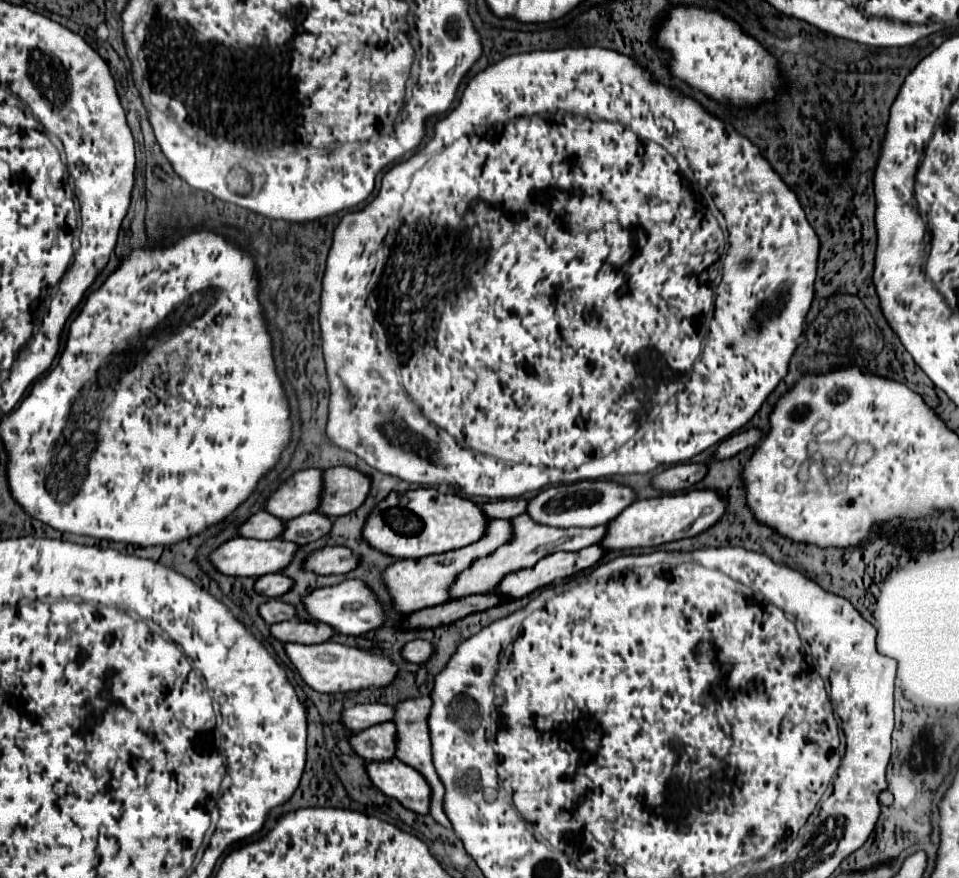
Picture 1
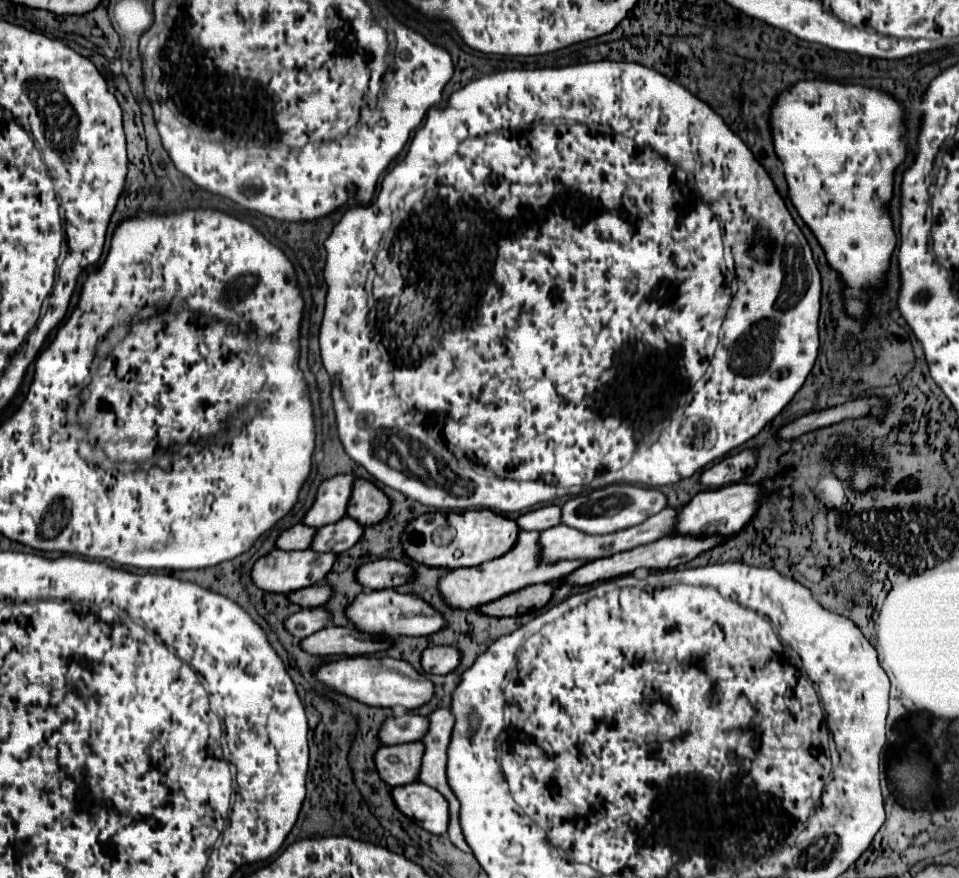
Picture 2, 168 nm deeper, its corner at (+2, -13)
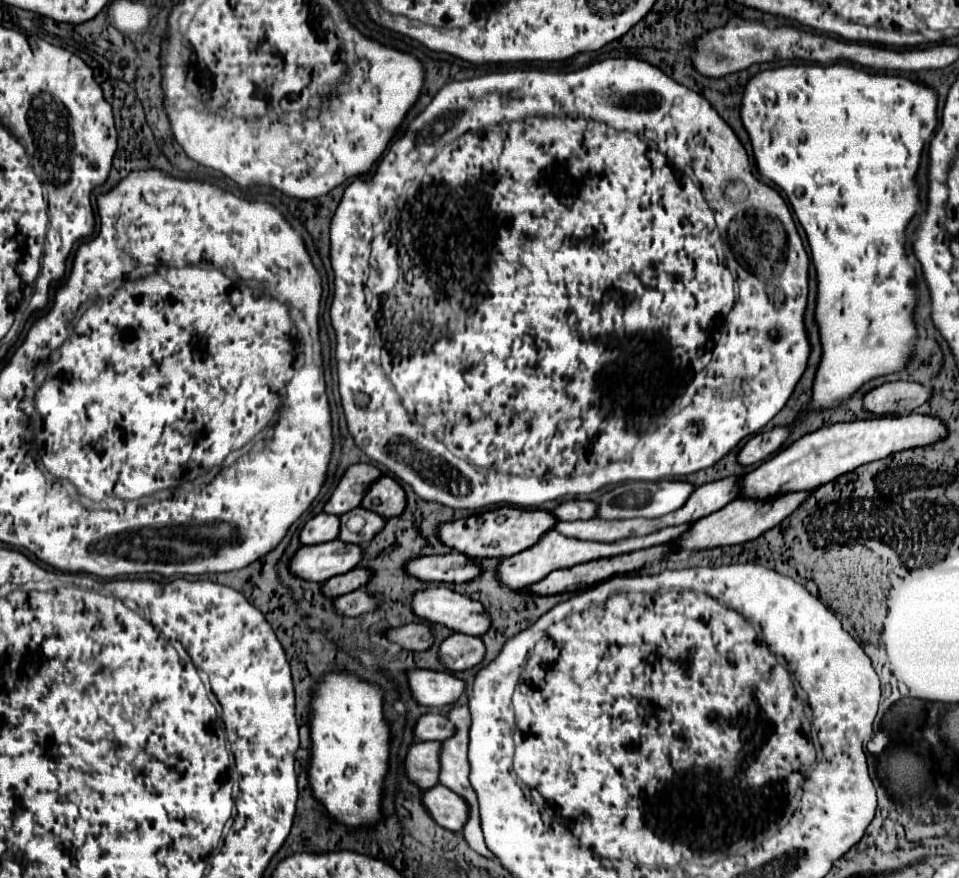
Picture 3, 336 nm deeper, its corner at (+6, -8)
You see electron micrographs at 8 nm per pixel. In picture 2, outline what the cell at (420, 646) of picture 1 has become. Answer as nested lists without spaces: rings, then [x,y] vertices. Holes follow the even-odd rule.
[[[429,646],[421,654],[425,674],[449,674],[459,664],[459,652],[451,646]]]

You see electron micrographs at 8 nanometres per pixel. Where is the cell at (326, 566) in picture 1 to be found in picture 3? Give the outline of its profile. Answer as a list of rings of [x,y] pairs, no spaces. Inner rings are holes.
[[[457,551],[449,555],[413,559],[407,563],[405,571],[409,575],[415,575],[417,579],[437,581],[437,583],[467,583],[483,573],[479,559],[471,559]]]

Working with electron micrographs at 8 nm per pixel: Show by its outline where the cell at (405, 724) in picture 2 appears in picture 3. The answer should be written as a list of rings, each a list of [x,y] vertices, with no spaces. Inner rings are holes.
[[[427,713],[417,721],[415,735],[421,741],[445,741],[455,735],[455,725],[441,713]]]

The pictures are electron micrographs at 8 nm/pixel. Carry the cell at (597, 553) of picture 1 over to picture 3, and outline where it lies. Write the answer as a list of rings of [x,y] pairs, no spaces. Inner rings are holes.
[[[815,489],[807,491],[793,491],[793,493],[783,493],[777,497],[767,497],[767,499],[735,499],[729,505],[725,505],[721,511],[715,511],[699,521],[693,523],[693,527],[675,539],[679,543],[679,551],[683,549],[705,549],[705,547],[719,547],[719,545],[737,545],[737,543],[747,543],[763,535],[767,529],[777,527],[781,521],[785,521],[791,511],[797,511],[799,505],[813,493]]]

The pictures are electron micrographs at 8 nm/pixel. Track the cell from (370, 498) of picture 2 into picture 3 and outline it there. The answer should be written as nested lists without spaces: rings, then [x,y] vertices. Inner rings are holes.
[[[381,477],[375,481],[363,499],[363,507],[377,511],[385,519],[401,515],[405,505],[405,491],[393,477]]]

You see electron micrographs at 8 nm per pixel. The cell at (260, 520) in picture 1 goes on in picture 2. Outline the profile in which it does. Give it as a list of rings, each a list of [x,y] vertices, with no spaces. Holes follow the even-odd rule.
[[[297,524],[297,526],[291,526],[289,530],[281,532],[275,538],[275,546],[279,550],[305,550],[305,548],[309,548],[313,534],[315,534],[315,528]]]

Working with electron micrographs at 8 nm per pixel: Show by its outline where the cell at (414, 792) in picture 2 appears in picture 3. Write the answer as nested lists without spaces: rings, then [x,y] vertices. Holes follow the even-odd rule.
[[[443,785],[425,791],[423,803],[431,811],[431,817],[449,831],[461,831],[469,819],[467,801]]]

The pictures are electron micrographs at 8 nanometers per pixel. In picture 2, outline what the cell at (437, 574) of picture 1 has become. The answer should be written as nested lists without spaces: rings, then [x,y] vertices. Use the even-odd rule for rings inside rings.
[[[519,532],[517,542],[503,556],[499,556],[495,560],[489,560],[487,564],[479,564],[475,568],[447,570],[437,580],[437,592],[439,592],[439,596],[445,600],[445,604],[449,608],[471,610],[471,608],[477,608],[481,604],[493,602],[493,600],[497,600],[497,598],[513,592],[513,590],[523,588],[523,586],[541,584],[541,582],[547,584],[551,580],[557,580],[557,578],[567,576],[569,572],[573,572],[575,568],[581,566],[581,564],[557,564],[557,566],[549,564],[547,568],[543,568],[543,564],[539,564],[537,538],[539,538],[539,532]]]

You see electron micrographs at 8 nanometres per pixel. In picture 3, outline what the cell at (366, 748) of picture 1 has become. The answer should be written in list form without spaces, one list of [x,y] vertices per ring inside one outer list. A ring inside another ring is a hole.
[[[423,741],[423,743],[411,745],[407,761],[405,761],[407,775],[421,789],[431,789],[439,783],[441,749],[443,749],[443,743],[439,743],[439,741]]]

